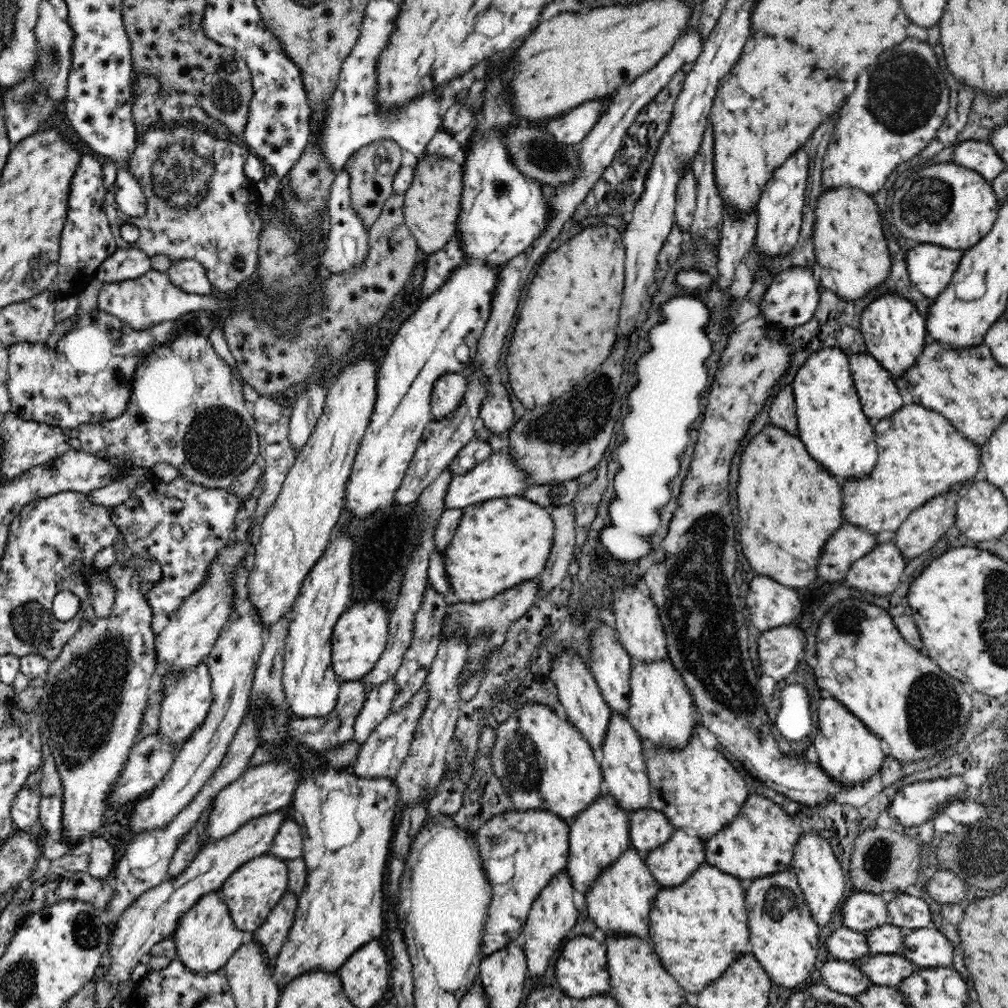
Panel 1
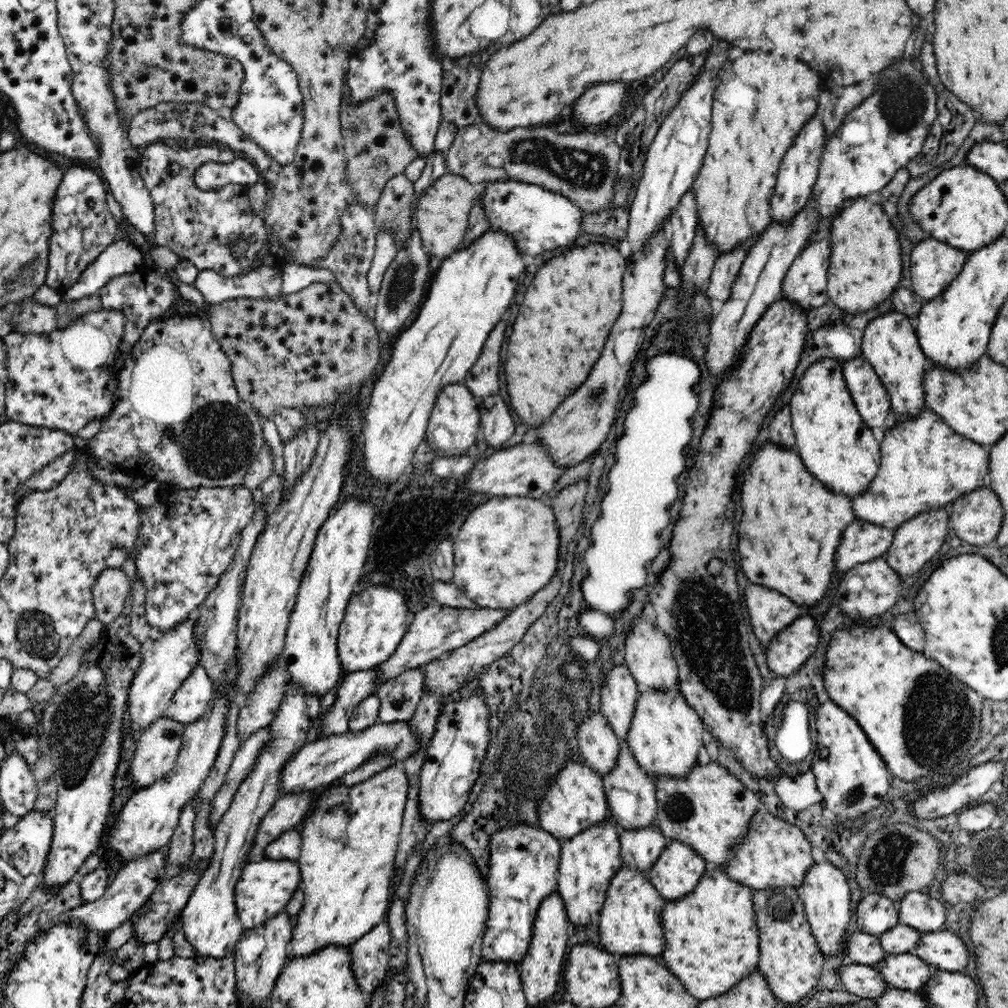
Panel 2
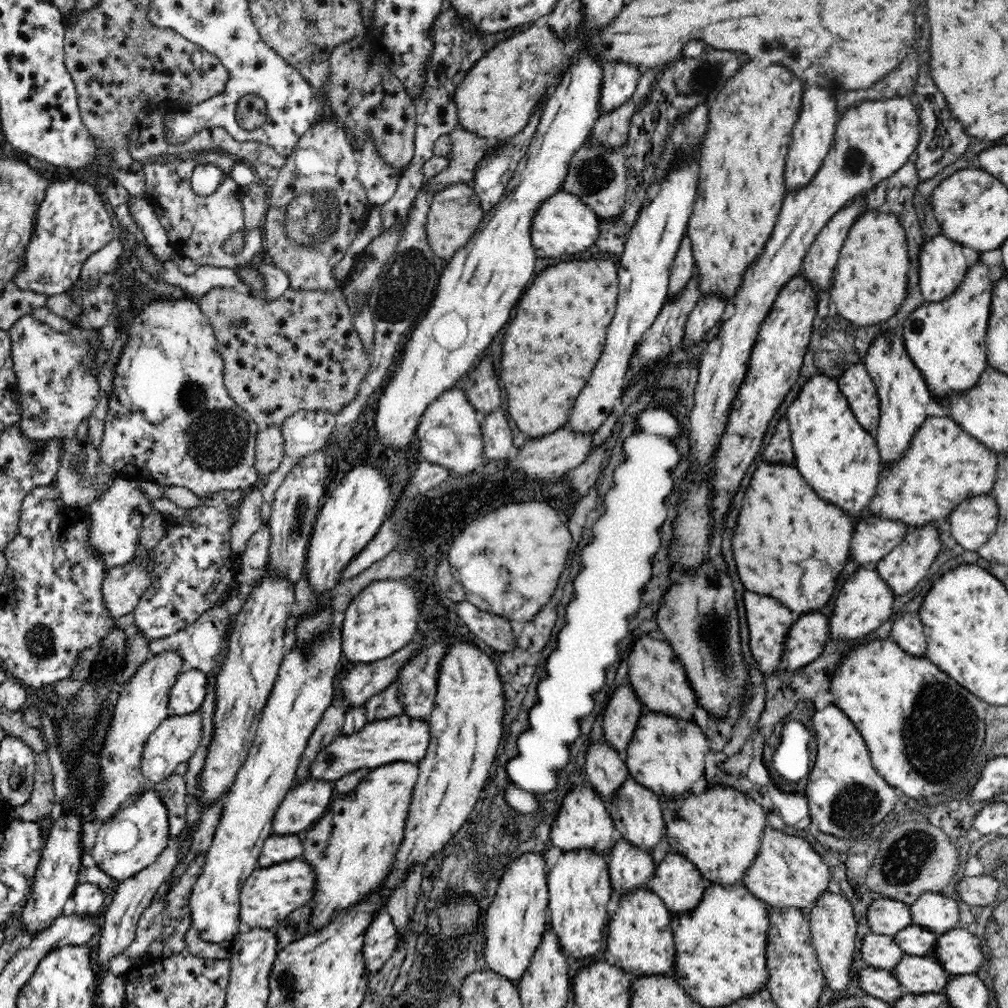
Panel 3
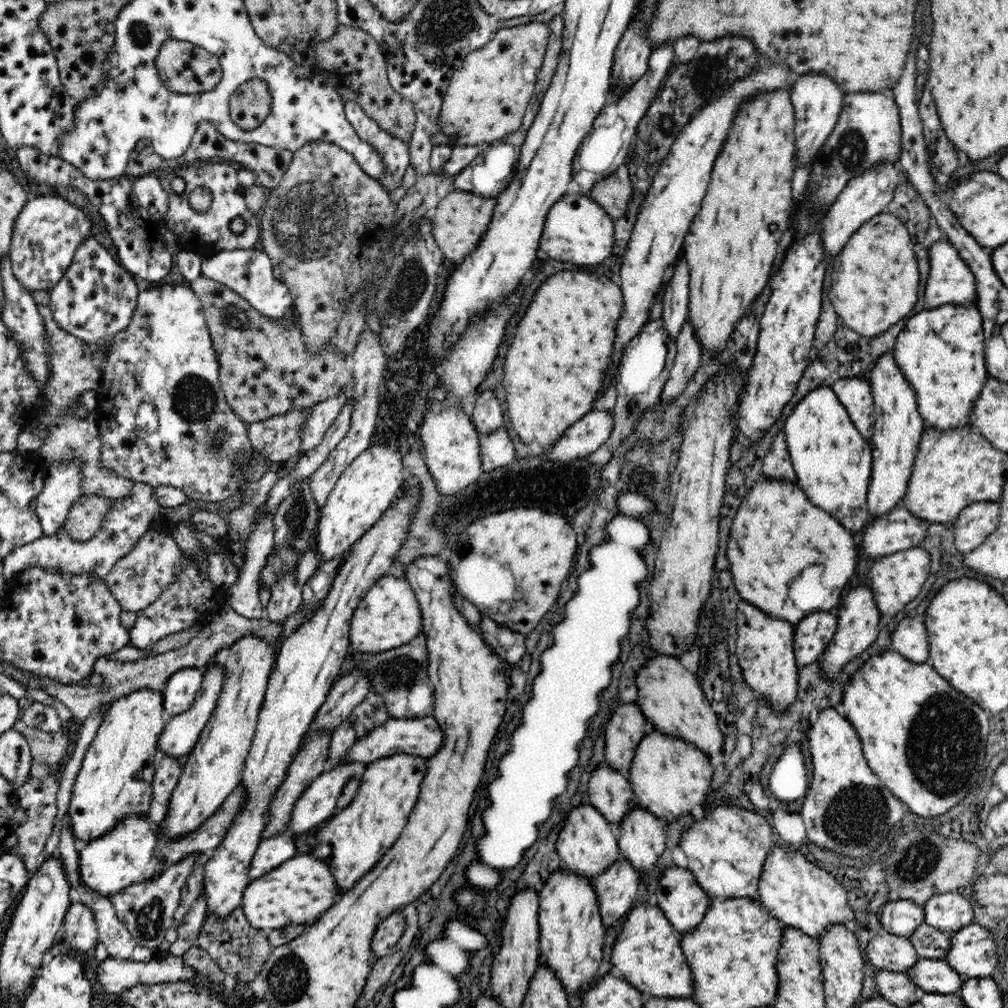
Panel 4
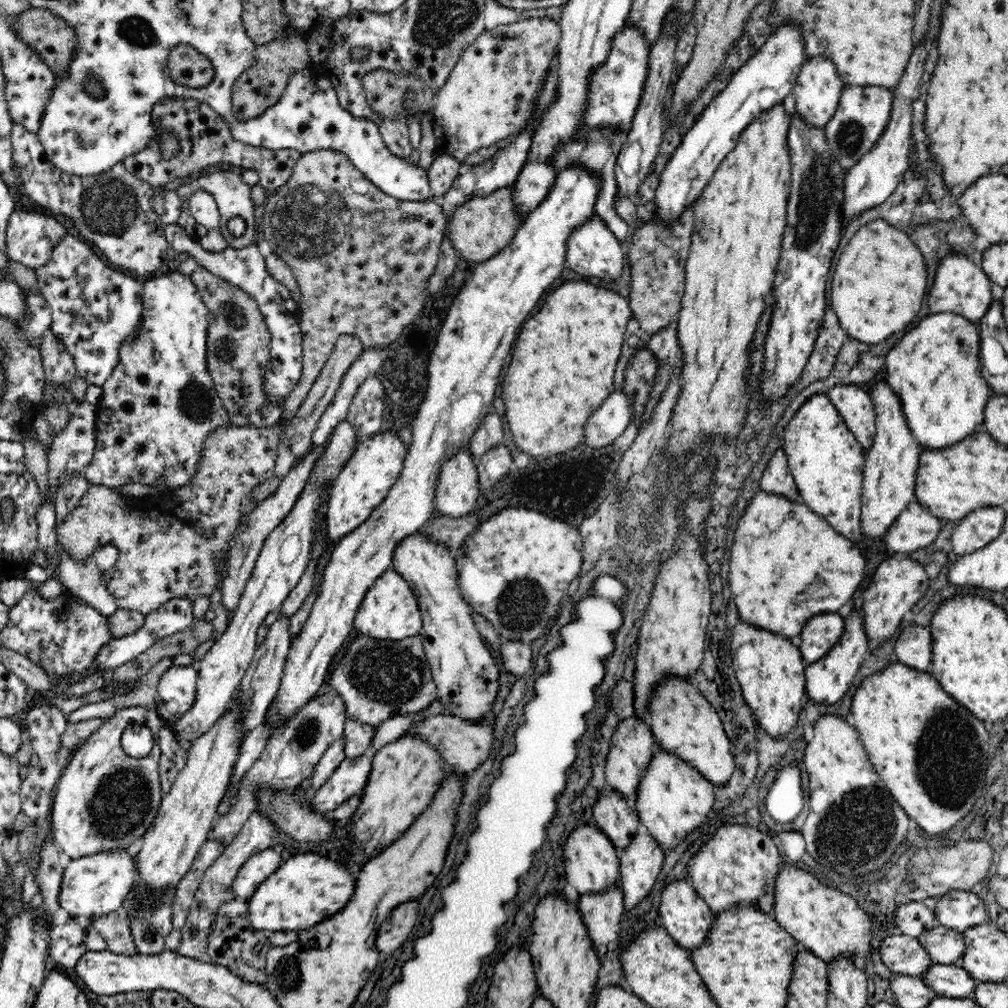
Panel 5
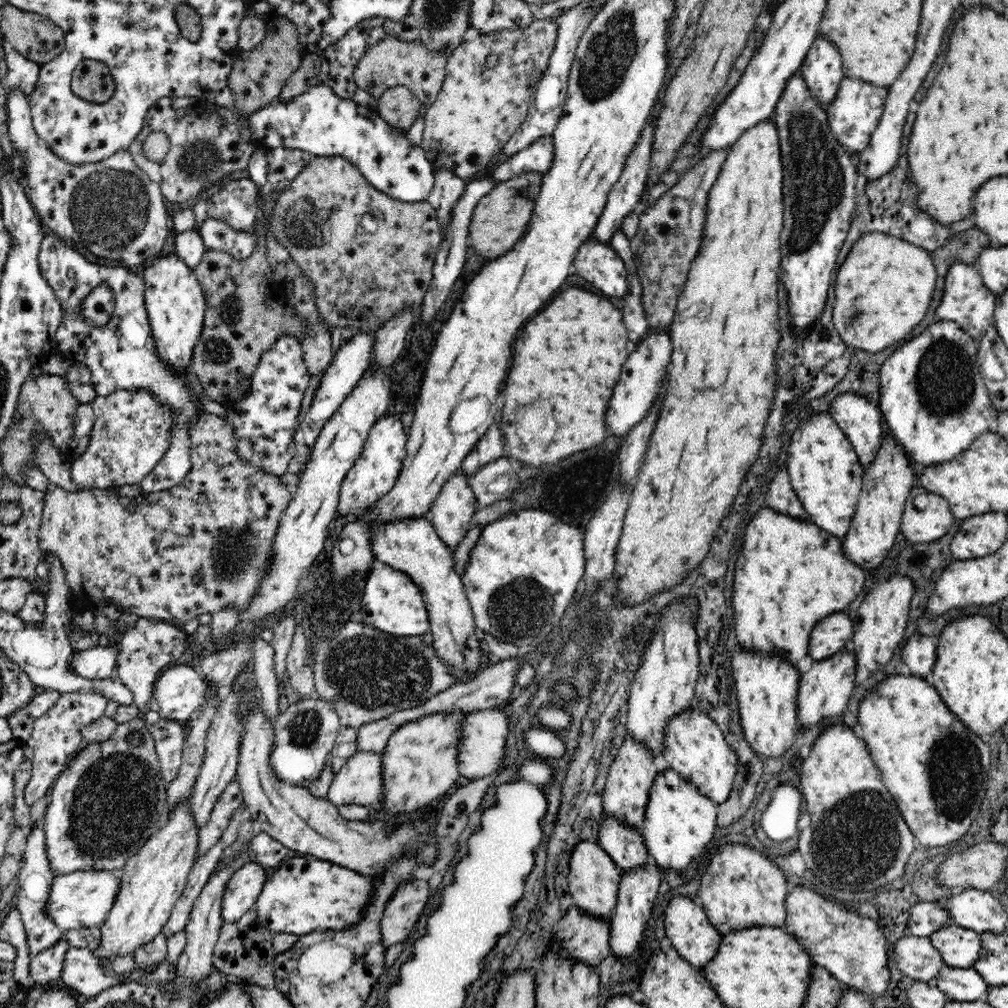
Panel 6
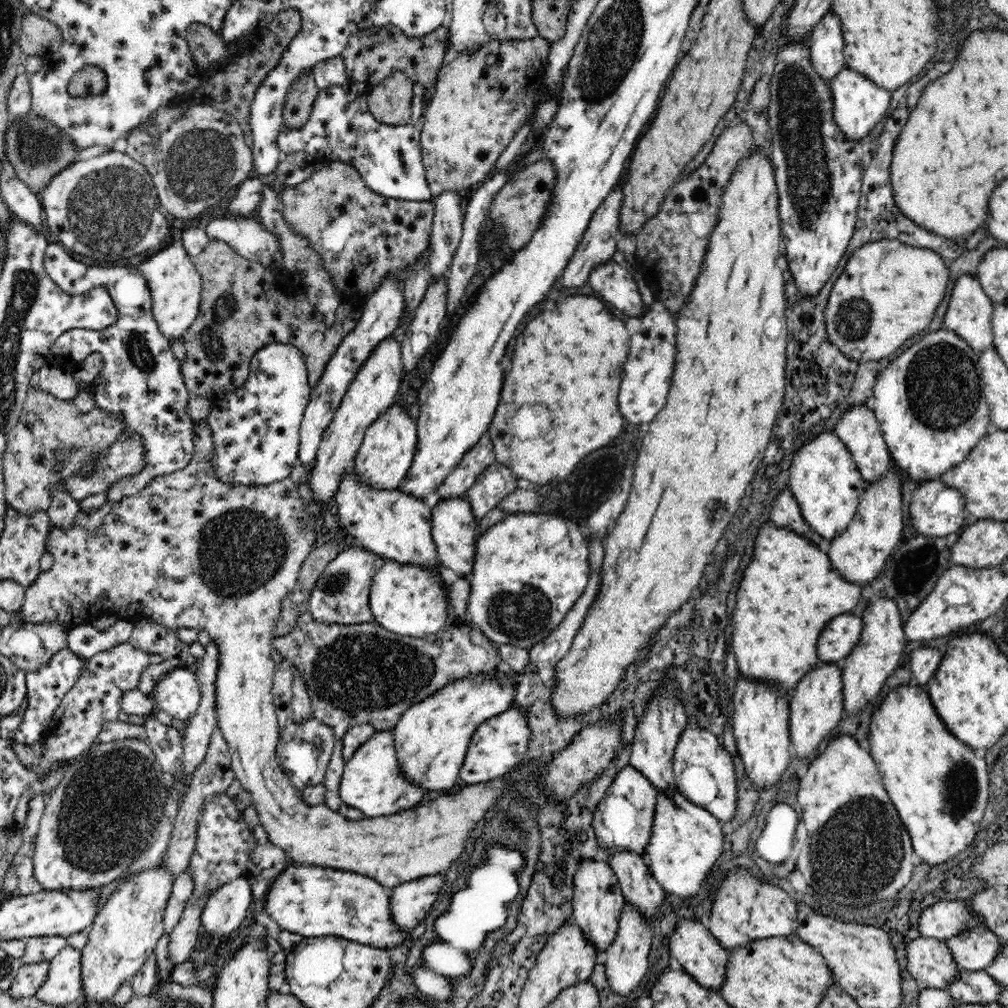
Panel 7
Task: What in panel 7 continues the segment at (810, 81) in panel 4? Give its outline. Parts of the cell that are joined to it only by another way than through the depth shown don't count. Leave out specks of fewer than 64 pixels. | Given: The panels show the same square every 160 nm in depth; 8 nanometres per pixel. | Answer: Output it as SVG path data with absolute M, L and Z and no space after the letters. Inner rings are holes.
M824 12L822 20L810 30L807 45L812 67L824 80L832 80L845 68L844 38L836 14Z

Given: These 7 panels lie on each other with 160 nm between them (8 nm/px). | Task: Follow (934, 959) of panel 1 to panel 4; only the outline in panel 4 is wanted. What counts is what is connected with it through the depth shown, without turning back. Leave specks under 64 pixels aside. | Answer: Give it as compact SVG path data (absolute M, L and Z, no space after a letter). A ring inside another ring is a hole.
M972 923L950 934L950 937L951 947L947 952L946 962L956 972L962 974L966 979L988 978L994 974L998 966L998 942L988 928Z

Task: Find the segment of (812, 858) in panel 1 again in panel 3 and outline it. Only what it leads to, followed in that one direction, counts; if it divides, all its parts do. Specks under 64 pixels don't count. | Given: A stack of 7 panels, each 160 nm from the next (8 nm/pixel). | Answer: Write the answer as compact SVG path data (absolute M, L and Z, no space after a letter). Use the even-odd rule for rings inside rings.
M831 891L816 902L812 914L808 916L813 935L812 944L816 949L817 960L826 979L826 986L832 992L844 992L849 988L856 972L852 972L854 952L856 952L857 923L853 916L853 909L846 896L834 894Z

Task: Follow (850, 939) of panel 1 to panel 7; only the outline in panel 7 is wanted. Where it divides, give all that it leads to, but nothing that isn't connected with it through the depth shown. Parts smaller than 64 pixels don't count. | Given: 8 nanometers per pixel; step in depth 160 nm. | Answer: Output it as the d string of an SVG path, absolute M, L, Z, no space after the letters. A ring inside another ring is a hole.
M924 937L908 942L906 970L915 978L919 988L947 991L962 972L944 941Z

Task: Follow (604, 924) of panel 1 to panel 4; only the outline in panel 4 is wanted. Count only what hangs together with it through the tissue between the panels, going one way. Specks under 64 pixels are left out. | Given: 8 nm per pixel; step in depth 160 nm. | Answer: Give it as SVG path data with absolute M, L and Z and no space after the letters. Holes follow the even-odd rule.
M638 906L627 915L624 928L612 948L613 967L618 968L623 978L645 997L693 1000L695 980L680 944L683 936L674 931L657 906Z

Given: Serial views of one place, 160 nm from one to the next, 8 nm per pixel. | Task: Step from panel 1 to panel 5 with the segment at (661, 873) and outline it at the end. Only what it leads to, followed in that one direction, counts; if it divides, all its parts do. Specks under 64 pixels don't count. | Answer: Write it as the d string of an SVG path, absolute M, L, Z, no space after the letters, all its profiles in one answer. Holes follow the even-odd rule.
M689 880L673 881L666 885L662 892L659 916L663 919L662 927L678 945L688 952L696 950L701 944L705 943L715 919L708 904L700 896L697 896L697 892L692 888Z

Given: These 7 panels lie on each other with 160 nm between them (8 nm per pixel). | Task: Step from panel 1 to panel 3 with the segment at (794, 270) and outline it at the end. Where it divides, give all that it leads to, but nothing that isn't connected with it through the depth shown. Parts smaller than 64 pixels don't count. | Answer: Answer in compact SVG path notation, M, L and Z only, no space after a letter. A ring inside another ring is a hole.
M866 194L856 196L850 205L844 204L817 234L801 265L801 272L816 290L829 288L848 231L866 210L871 210L867 208Z

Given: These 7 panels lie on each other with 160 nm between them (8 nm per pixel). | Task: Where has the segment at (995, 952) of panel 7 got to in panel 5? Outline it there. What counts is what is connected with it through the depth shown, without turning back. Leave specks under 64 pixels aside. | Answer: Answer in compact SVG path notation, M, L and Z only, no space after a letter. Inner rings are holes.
M937 924L919 936L920 944L928 951L932 963L960 966L966 948L962 931Z

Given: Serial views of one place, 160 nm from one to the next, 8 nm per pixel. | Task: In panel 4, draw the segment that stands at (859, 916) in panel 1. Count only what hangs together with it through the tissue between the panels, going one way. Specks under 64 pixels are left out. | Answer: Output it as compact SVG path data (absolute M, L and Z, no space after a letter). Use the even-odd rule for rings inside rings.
M912 900L888 901L880 908L884 930L896 936L910 936L926 923L924 908Z

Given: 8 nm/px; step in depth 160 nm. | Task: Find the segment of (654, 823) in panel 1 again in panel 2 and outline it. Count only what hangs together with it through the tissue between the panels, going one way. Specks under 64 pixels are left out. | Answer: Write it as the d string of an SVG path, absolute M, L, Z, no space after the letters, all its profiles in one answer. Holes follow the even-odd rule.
M660 828L622 830L618 834L622 866L648 874L665 850L664 837Z

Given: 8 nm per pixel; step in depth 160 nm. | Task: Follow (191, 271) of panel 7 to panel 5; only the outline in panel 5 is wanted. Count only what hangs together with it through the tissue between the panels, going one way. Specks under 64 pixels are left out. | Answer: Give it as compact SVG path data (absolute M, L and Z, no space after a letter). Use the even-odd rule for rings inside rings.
M177 268L152 277L143 282L142 299L141 329L134 339L121 346L119 363L101 386L95 452L82 475L92 485L110 488L133 483L157 487L158 482L164 480L173 491L190 483L202 457L205 439L217 427L231 425L231 416L213 390L212 379L206 371L209 310L191 275Z

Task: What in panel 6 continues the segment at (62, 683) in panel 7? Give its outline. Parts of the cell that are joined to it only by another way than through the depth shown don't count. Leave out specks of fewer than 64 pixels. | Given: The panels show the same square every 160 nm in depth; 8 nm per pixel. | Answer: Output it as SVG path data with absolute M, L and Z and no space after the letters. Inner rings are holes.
M94 646L86 650L72 650L70 669L88 679L108 679L117 668L117 654L114 647Z

